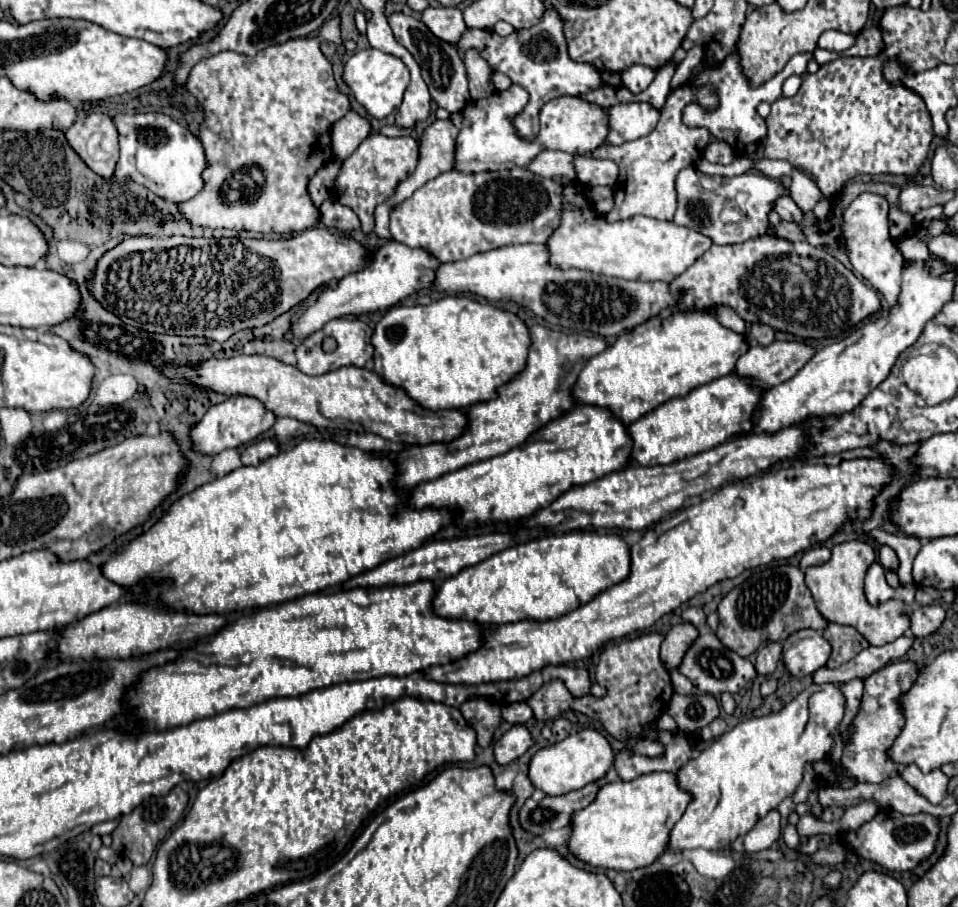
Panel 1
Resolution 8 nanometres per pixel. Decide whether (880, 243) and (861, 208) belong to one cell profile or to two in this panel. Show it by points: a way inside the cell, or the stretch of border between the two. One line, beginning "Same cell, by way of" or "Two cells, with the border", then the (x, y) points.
Same cell, by way of (872, 213)

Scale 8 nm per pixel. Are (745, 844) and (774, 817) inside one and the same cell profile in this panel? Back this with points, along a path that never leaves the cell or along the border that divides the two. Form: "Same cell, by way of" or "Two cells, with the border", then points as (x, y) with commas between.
Same cell, by way of (763, 835)

